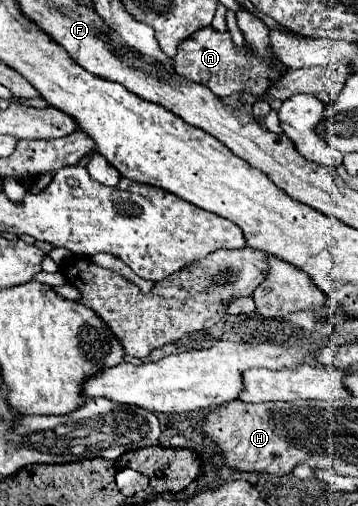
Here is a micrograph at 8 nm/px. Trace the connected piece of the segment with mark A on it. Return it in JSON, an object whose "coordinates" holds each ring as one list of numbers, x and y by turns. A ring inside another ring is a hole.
{"coordinates":[[214,27,198,29,196,33,192,33,192,37,188,37,188,41,182,41,174,65,176,73,186,77,188,81,206,85,218,97,228,97,242,91,264,95,272,81,276,81,276,77,286,71,284,65,278,65,278,69,270,69,270,65,256,59,248,47,234,47,230,33,218,33]]}

